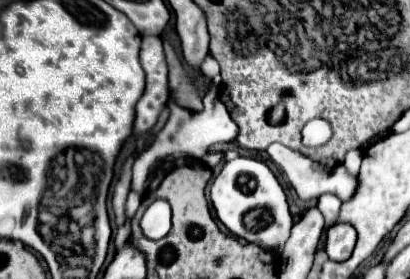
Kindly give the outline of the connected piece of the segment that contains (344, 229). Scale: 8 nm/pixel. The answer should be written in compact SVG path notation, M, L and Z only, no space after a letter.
M337 223L327 231L327 243L325 251L331 261L345 261L351 257L353 247L355 247L357 233L349 223Z

